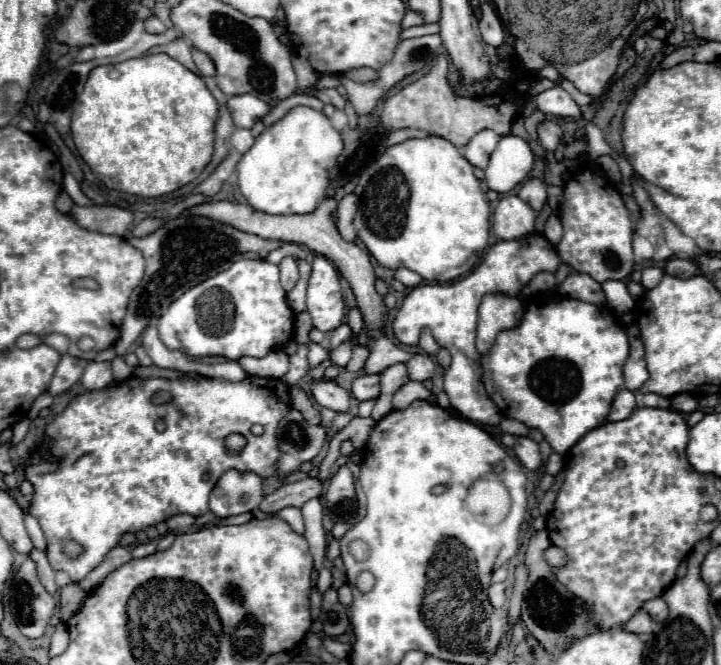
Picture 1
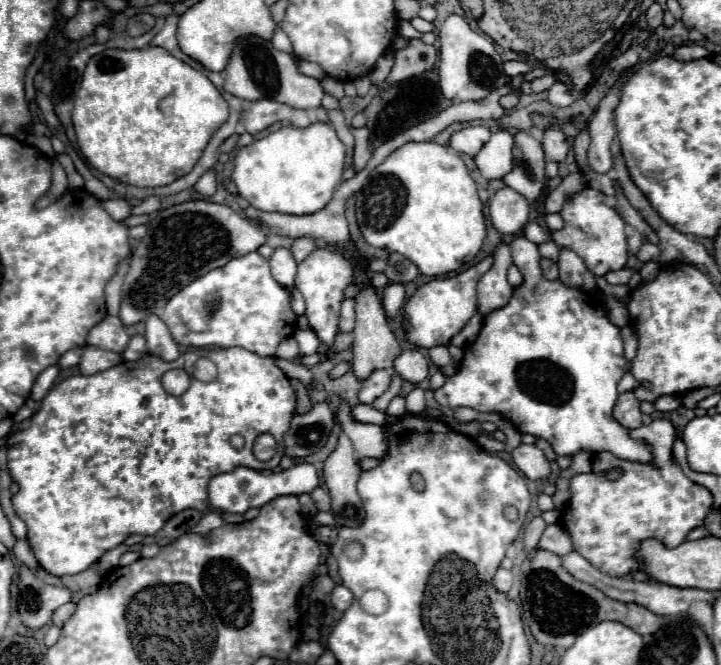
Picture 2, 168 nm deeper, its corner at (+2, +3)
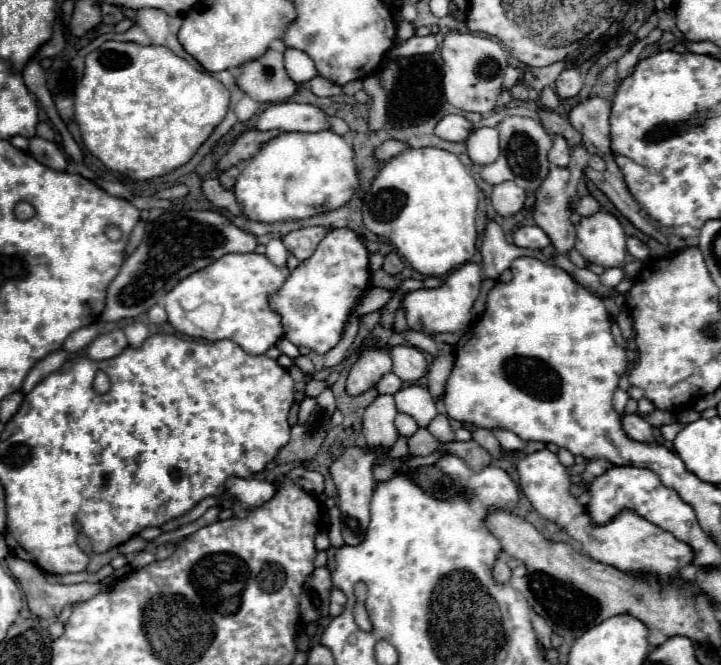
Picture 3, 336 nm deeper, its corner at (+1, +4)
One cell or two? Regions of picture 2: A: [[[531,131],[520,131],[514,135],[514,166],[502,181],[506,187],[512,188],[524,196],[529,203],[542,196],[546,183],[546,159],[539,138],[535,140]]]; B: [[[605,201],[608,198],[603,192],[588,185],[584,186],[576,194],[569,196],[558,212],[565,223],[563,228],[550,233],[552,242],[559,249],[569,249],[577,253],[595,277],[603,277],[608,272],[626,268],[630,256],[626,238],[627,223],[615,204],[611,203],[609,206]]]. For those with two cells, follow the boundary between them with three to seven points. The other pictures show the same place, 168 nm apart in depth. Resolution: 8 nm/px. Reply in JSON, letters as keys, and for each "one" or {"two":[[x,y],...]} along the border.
{"A":"one","B":"one"}

